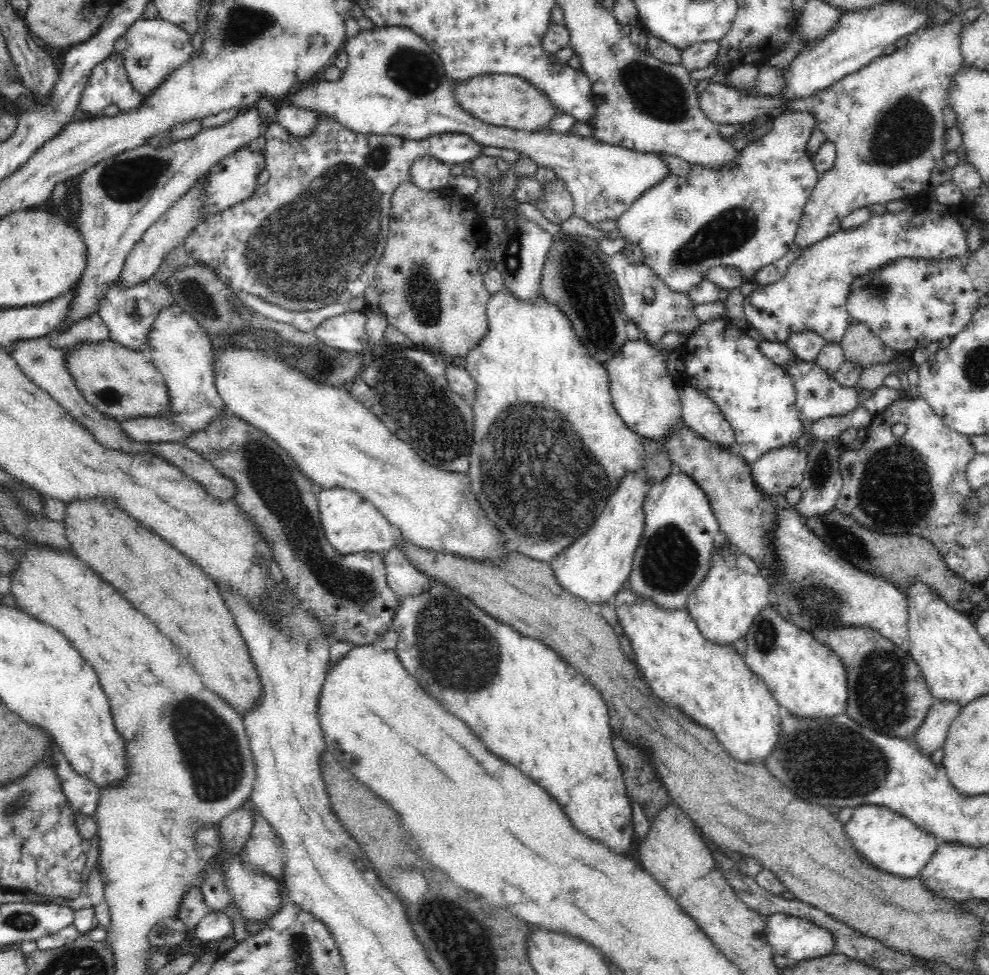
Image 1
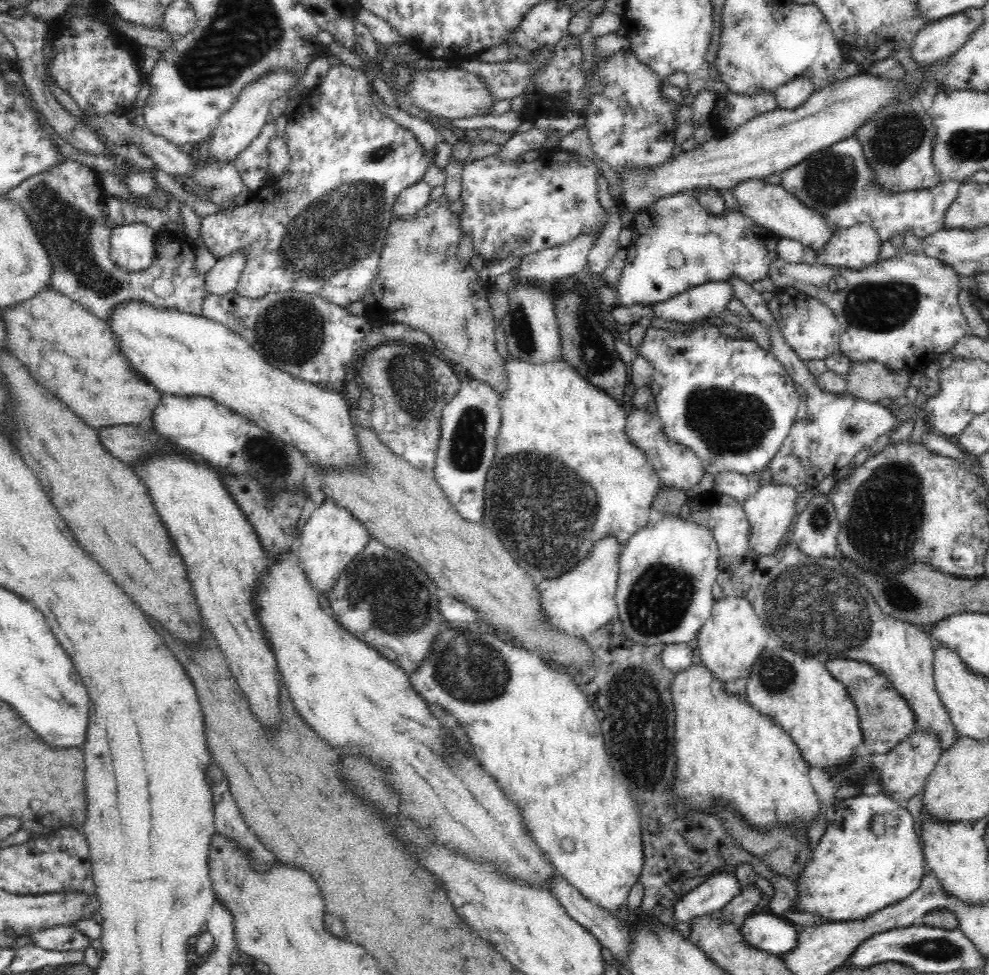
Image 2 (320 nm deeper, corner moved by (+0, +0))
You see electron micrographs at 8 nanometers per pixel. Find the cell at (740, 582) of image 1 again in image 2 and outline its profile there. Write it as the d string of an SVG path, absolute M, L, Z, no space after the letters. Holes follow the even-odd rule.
M724 597L713 604L708 622L700 628L695 645L700 650L701 663L716 679L723 683L736 679L748 680L754 661L767 648L770 634L748 600Z

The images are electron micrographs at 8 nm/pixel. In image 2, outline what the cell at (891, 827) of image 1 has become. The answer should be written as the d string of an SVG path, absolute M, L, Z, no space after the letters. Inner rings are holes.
M869 791L846 799L836 798L826 809L823 813L826 831L793 881L796 885L795 912L821 916L826 923L863 921L918 890L925 875L924 857L914 831L914 820L906 806L892 801L882 792Z

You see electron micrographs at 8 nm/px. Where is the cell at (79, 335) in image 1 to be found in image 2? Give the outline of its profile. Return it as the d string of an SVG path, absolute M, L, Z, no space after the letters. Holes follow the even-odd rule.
M68 159L68 162L55 166L52 171L42 171L26 178L4 196L8 196L8 199L24 209L24 213L36 231L36 237L46 249L48 259L52 263L52 274L49 280L51 288L68 296L74 302L79 302L96 318L105 320L108 314L112 314L116 304L126 300L143 300L160 310L165 308L202 315L203 300L210 293L206 289L206 273L200 273L195 267L197 244L192 243L188 237L170 236L164 242L159 242L158 237L155 240L155 252L150 266L139 272L126 272L112 262L110 258L111 227L102 210L105 201L104 189L102 189L99 174L92 167Z

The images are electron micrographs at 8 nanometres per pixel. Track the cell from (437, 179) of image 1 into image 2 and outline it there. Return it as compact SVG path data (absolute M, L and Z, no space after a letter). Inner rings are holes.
M418 180L416 184L405 188L393 204L392 218L408 221L418 214L428 203L431 188L424 180Z

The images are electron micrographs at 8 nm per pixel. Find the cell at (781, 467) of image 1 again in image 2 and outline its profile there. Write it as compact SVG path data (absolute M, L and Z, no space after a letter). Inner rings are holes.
M764 485L756 494L744 502L743 510L751 527L748 538L748 547L757 555L766 558L774 556L778 552L779 544L786 538L792 526L795 524L797 513L798 494L794 487L788 485Z

